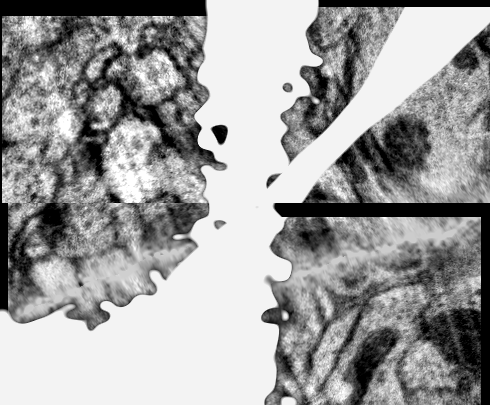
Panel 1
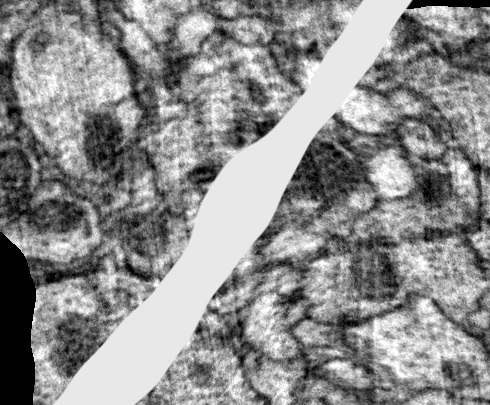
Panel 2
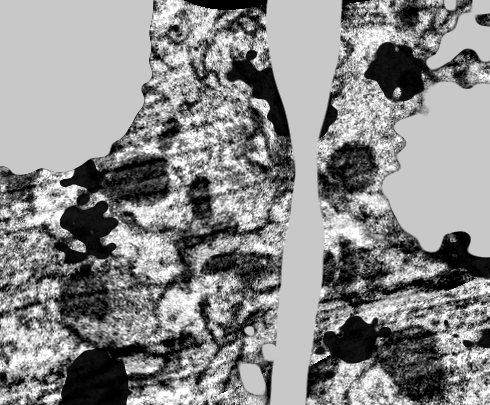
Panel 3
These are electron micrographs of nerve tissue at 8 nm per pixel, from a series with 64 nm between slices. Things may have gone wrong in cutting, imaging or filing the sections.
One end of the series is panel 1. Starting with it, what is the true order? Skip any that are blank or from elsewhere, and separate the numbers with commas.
1, 3, 2

